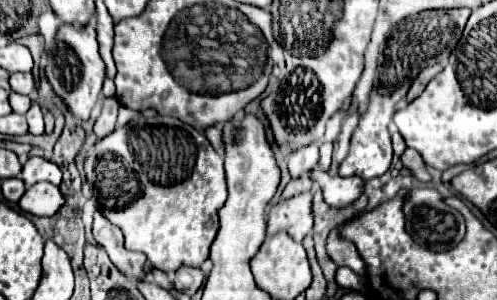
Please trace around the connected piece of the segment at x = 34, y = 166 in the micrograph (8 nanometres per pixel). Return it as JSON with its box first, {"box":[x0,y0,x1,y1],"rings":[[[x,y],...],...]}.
{"box":[20,157,62,187],"rings":[[[28,157],[28,161],[24,163],[24,167],[20,171],[20,179],[26,183],[26,187],[30,187],[34,183],[40,183],[40,181],[60,185],[62,171],[52,161],[46,161],[42,157]]]}

